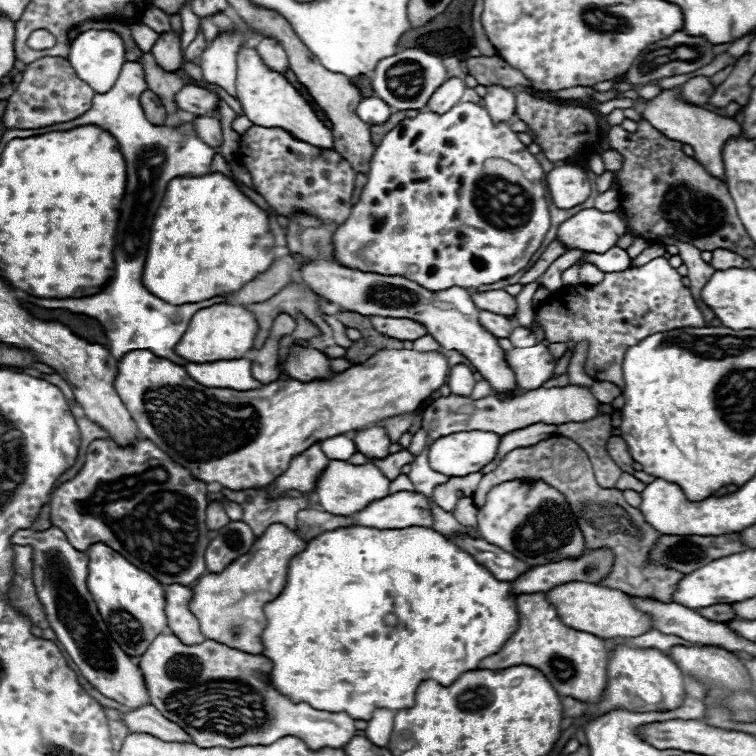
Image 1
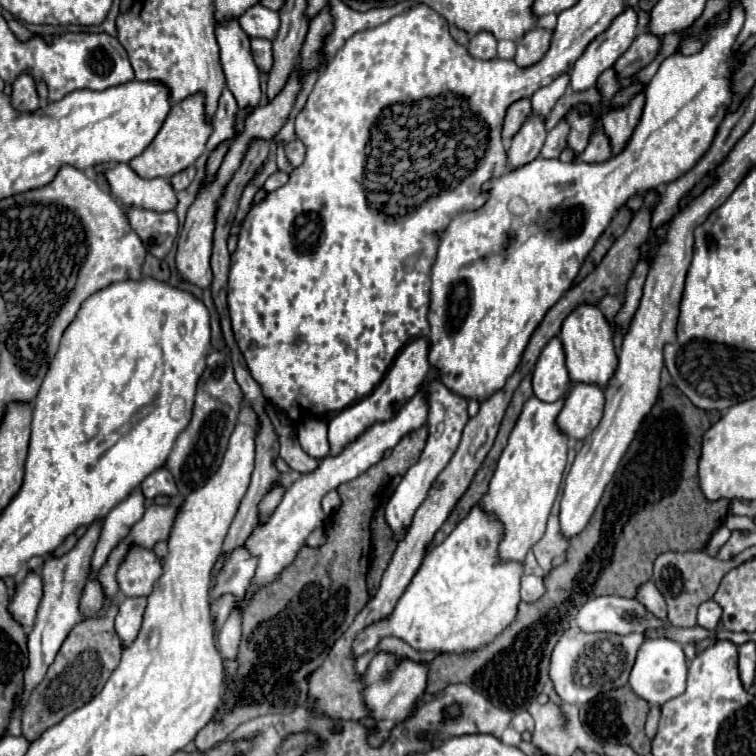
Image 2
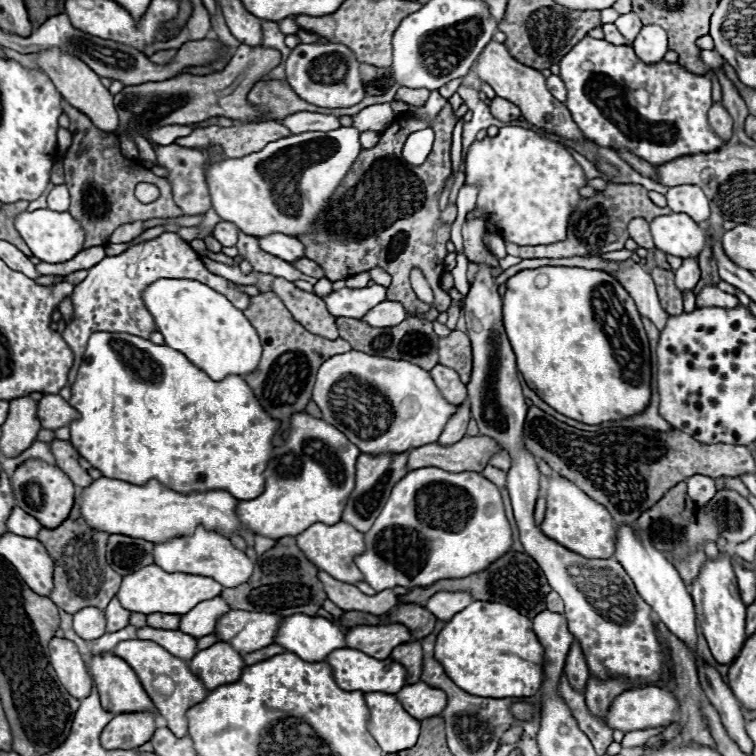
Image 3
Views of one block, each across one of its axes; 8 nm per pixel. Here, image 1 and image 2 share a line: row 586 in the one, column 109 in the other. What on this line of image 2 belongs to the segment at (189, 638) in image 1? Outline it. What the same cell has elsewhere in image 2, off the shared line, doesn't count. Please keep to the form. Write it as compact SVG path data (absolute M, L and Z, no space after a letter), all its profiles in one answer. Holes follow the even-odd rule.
M106 164L104 176L96 176L104 180L110 192L120 198L124 206L168 212L178 206L176 192L168 178L140 178L128 164Z

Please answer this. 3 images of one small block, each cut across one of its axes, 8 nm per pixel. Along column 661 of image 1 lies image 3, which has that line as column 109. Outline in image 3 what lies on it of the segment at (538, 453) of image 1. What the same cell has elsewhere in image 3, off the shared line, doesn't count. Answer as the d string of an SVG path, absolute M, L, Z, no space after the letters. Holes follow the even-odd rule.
M84 518L76 520L64 520L58 528L42 528L38 534L38 540L46 546L48 554L54 558L54 590L50 594L50 600L64 612L76 614L78 610L86 606L106 608L108 602L114 598L114 594L120 588L122 576L116 574L106 564L106 542L108 532L100 532L96 528L90 528Z

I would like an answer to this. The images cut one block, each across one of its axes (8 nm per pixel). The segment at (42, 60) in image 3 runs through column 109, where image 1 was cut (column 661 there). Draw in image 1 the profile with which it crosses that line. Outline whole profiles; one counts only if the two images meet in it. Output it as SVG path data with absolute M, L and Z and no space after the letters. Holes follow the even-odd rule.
M680 86L676 88L666 88L658 96L654 96L646 108L642 110L644 120L648 120L656 130L660 130L664 136L670 140L690 144L694 148L694 158L714 176L724 180L724 162L722 162L722 146L728 140L728 136L734 136L740 132L740 124L732 118L718 116L702 106L690 104L680 98Z

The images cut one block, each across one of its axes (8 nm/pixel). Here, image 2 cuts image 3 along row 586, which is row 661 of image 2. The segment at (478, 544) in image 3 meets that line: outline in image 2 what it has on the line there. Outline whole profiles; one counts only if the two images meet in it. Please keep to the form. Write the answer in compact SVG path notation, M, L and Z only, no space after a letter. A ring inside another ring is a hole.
M380 652L372 660L372 664L368 666L368 670L364 674L364 684L366 684L364 702L366 702L366 708L370 710L370 716L374 720L378 720L378 724L374 726L374 732L368 736L368 742L372 746L380 746L386 740L392 726L402 722L404 718L408 718L414 712L418 698L424 694L426 676L428 676L426 662L402 660L400 664L396 664L396 660L390 652Z

